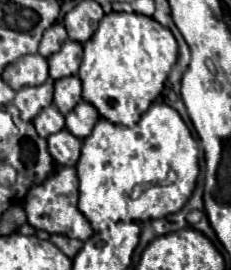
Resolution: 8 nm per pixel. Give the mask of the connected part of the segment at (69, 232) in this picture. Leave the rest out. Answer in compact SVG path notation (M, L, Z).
M57 166L51 178L45 178L41 184L35 184L27 192L21 206L27 214L27 222L37 230L45 230L49 234L63 234L77 240L87 240L93 234L91 224L77 208L77 174L73 166Z

